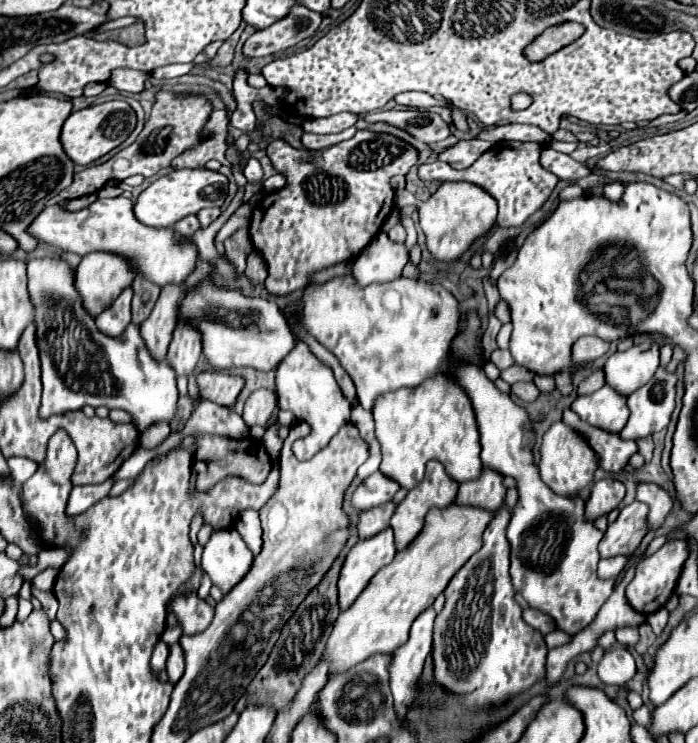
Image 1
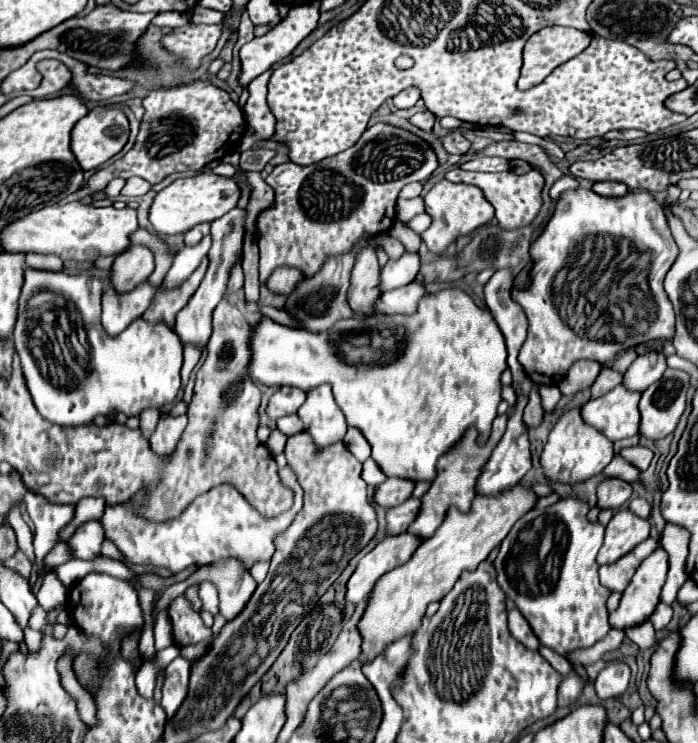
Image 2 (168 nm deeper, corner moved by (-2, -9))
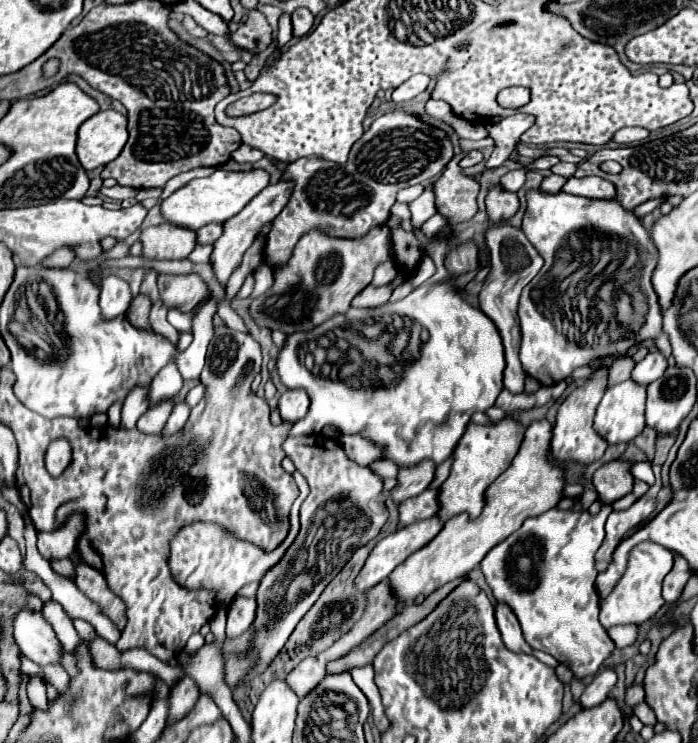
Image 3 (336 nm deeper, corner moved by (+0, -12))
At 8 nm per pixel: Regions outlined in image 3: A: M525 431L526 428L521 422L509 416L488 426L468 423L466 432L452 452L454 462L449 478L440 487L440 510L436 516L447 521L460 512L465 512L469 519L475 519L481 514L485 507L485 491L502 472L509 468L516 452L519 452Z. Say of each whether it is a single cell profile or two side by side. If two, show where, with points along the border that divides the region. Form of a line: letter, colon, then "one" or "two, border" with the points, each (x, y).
A: one

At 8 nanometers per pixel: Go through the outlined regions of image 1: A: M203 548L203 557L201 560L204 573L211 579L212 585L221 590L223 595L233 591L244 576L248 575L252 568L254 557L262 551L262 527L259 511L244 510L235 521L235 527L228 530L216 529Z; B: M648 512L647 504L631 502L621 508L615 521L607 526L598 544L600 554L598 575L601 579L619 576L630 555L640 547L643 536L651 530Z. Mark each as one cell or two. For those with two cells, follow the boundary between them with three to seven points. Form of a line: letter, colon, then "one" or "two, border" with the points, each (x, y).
A: two, border (234, 527), (245, 542), (254, 556)
B: two, border (629, 555), (620, 554), (600, 559)

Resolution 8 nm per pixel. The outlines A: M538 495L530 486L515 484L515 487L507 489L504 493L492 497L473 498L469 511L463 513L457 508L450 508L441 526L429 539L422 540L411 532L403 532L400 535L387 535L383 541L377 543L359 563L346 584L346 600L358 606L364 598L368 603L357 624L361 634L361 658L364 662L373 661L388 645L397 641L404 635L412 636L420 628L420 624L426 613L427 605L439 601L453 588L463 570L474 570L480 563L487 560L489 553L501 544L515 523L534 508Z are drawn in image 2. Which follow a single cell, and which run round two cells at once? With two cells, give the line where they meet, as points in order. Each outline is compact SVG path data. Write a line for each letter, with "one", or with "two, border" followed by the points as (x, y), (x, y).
A: two, border (422, 540), (407, 560), (385, 572), (374, 583), (373, 588), (367, 595), (368, 597)

